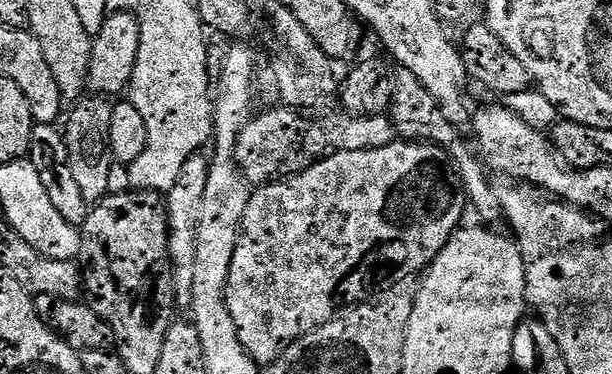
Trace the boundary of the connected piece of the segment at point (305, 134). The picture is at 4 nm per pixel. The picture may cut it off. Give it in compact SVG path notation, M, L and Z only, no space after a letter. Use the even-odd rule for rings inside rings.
M277 107L278 109L266 109L259 117L251 116L240 130L235 141L234 157L238 170L251 186L261 187L275 179L293 177L296 173L303 173L308 167L312 167L327 152L327 140L325 128L313 125L299 110Z

